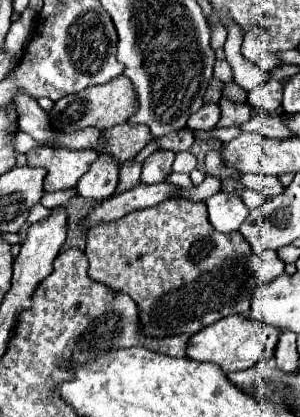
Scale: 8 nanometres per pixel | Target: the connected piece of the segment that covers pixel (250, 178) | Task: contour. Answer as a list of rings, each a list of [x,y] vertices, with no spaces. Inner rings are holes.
[[[240,175],[238,181],[244,187],[258,191],[262,197],[270,197],[270,195],[276,195],[282,191],[280,181],[276,177],[270,177],[270,175]]]

